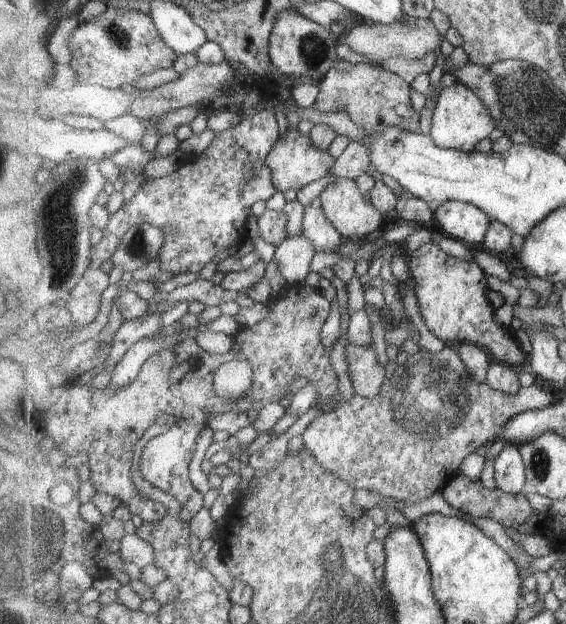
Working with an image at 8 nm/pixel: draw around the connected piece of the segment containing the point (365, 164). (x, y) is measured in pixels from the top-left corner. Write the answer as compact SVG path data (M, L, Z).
M351 141L349 147L337 158L330 174L336 178L357 179L373 169L369 150L360 141Z

